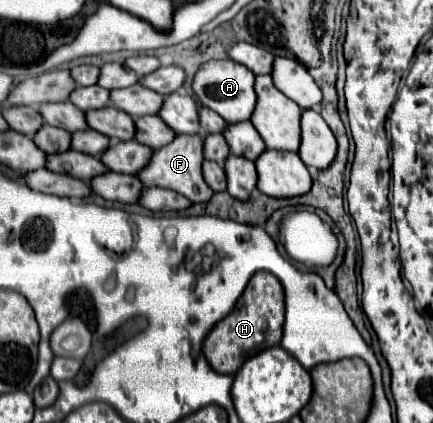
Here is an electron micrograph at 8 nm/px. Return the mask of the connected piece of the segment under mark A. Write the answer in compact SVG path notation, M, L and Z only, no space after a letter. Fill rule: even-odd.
M231 59L209 61L209 63L201 65L201 69L197 71L195 81L193 81L193 91L197 93L197 97L201 99L201 103L205 107L219 113L227 123L239 123L239 121L251 119L253 107L257 103L253 83L255 83L255 73L251 69L247 69L245 65L235 63Z

